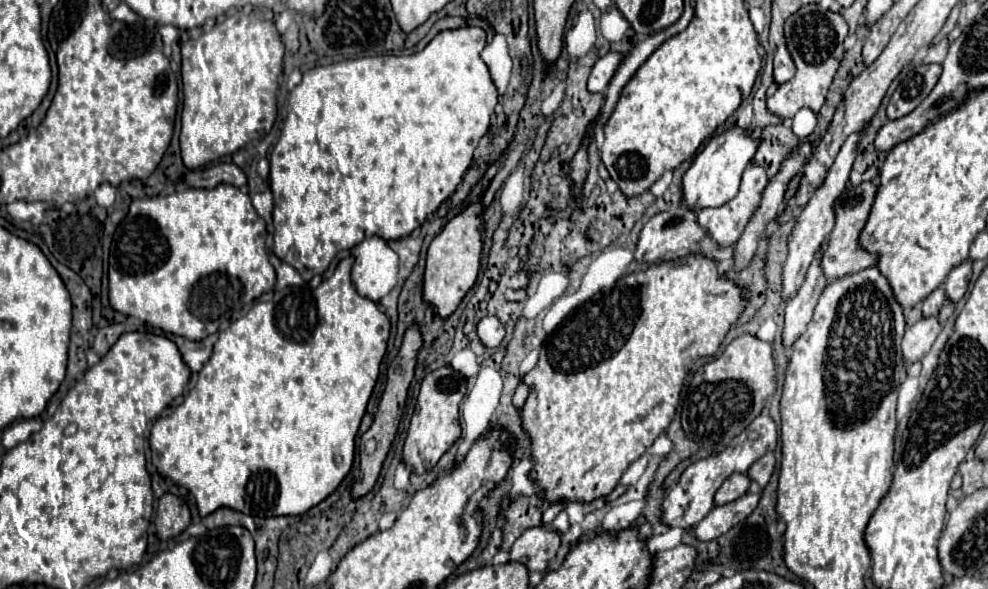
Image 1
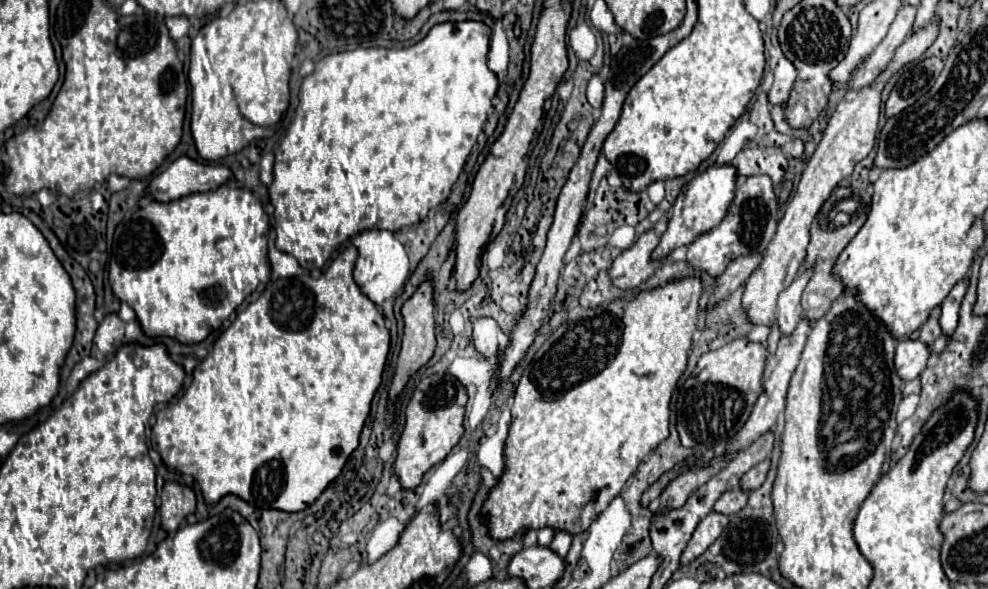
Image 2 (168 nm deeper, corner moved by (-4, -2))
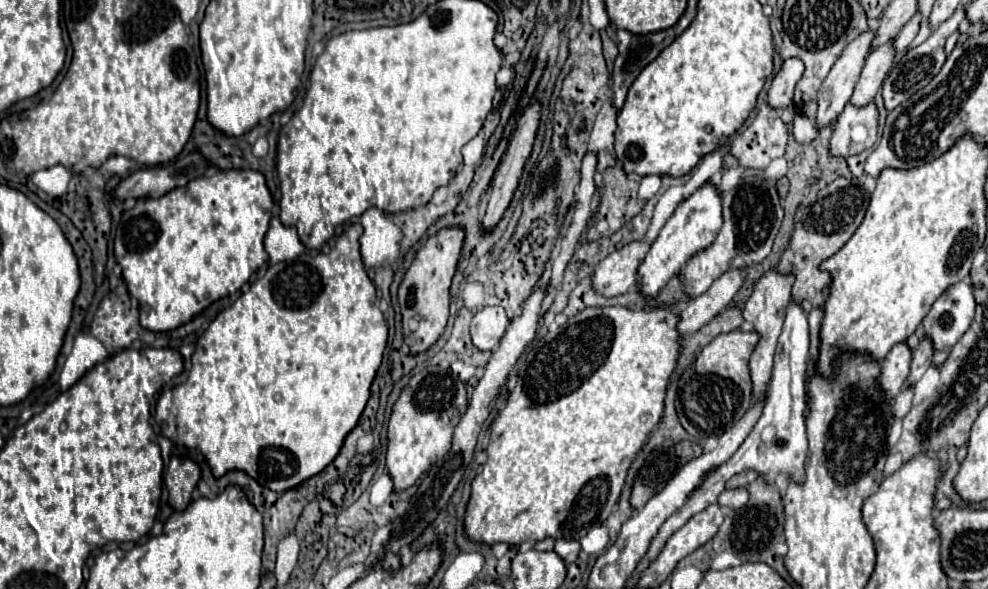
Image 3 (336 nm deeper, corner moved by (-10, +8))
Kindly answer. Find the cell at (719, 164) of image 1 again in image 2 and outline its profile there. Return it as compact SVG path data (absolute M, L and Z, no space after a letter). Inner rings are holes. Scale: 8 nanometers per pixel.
M709 165L703 173L699 173L697 179L689 181L681 189L681 193L673 205L673 215L669 217L669 223L667 223L667 231L661 235L661 241L655 247L651 257L655 261L665 259L667 255L671 255L673 249L689 245L691 241L695 241L695 237L699 237L699 235L711 231L715 225L719 225L719 221L723 221L723 217L725 217L725 213L735 197L735 179L737 179L735 167Z

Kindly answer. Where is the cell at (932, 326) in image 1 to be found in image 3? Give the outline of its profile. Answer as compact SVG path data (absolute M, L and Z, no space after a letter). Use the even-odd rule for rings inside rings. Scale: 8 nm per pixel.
M905 341L897 343L885 355L883 359L885 367L881 369L881 387L885 387L885 395L889 395L889 399L893 399L905 385L911 373L911 359L913 359L913 349Z

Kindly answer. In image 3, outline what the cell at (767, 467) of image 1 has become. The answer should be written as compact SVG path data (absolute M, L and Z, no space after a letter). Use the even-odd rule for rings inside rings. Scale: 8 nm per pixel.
M743 471L741 475L733 475L733 479L729 479L727 487L735 489L735 487L747 487L749 483L753 483L759 477L757 471Z

